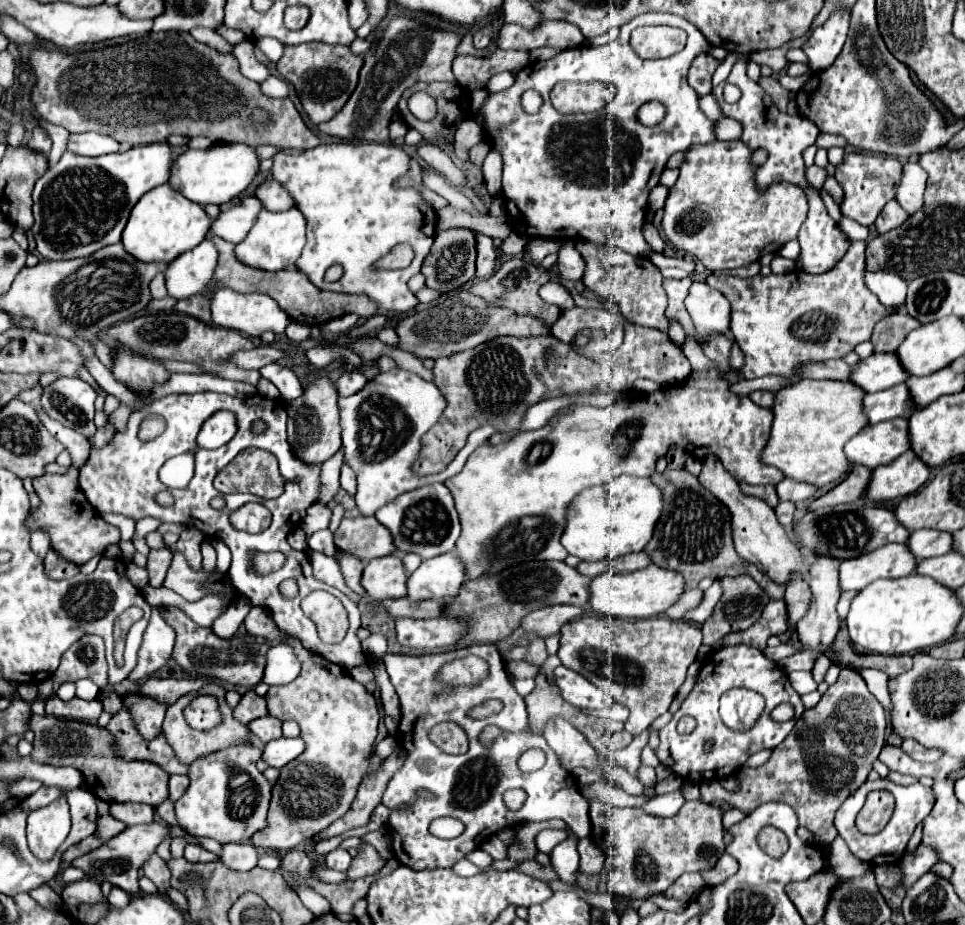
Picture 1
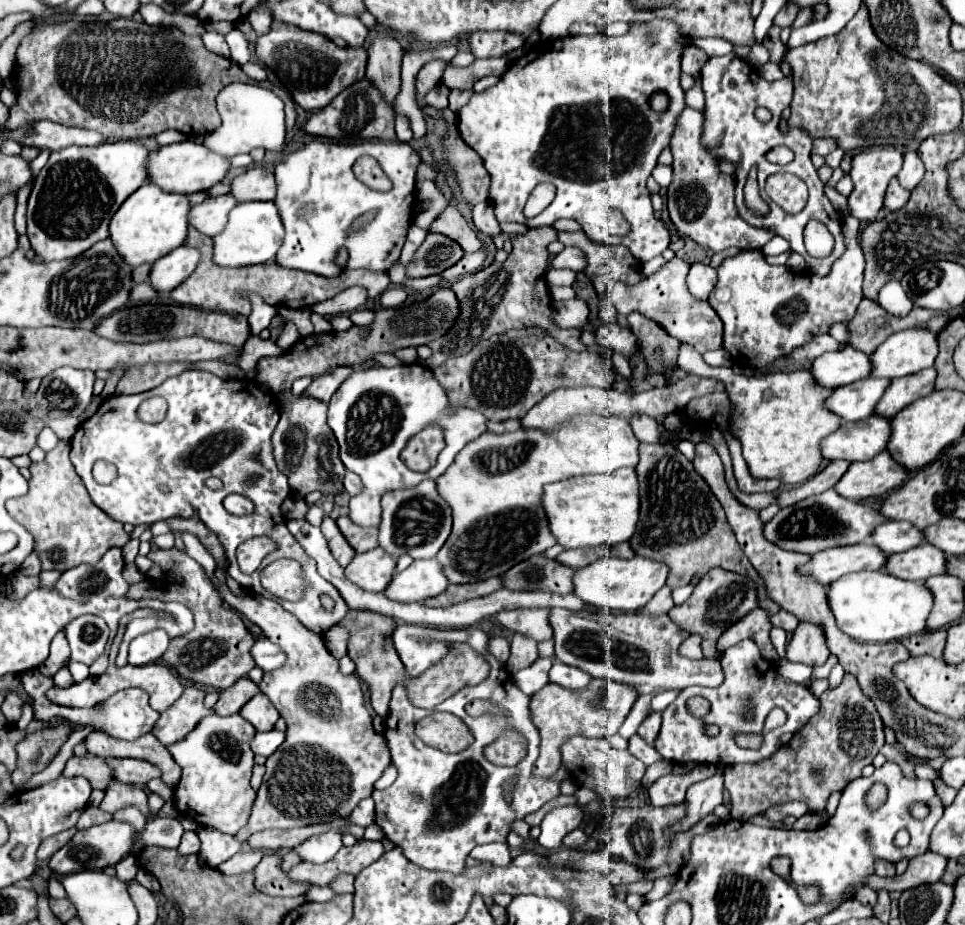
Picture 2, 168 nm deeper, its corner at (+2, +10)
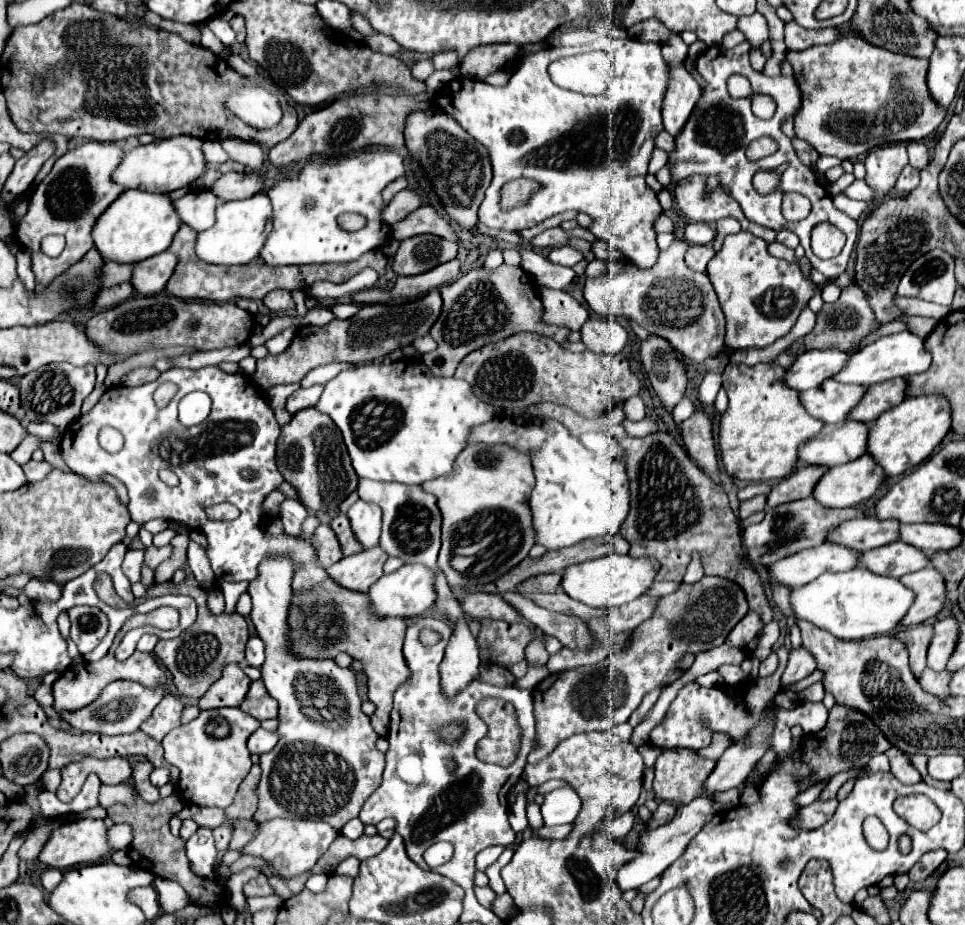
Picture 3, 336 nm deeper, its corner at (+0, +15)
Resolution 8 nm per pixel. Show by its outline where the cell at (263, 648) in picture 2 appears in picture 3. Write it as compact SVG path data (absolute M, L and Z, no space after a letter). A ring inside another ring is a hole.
M252 636L246 644L246 662L254 668L260 668L264 664L264 642L258 636Z

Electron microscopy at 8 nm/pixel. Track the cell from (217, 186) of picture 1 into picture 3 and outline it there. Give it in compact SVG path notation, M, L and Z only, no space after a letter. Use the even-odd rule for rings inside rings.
M174 136L174 138L158 138L146 146L138 146L130 150L120 168L116 168L116 182L124 184L124 188L144 188L150 192L170 194L172 190L190 186L194 180L204 176L206 158L202 152L202 140L194 136Z

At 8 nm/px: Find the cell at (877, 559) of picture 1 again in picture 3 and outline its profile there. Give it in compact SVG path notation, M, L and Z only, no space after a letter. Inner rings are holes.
M824 542L818 548L796 552L778 560L768 568L770 576L790 588L802 588L824 572L844 572L860 564L862 552L834 542Z

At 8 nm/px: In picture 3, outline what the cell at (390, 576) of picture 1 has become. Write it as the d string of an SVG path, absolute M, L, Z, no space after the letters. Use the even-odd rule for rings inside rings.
M376 546L338 560L326 572L334 582L342 584L344 588L368 592L368 588L382 578L382 566L386 560L388 554L380 546Z

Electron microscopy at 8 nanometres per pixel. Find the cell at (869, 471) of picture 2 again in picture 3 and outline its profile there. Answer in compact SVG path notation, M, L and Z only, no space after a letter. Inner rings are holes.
M864 454L848 464L828 468L812 496L828 508L856 506L858 502L868 500L882 486L884 476L884 468L880 468L872 456Z

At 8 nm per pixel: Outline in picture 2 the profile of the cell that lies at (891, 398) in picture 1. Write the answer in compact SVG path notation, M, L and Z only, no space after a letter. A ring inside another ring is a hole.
M866 379L842 385L832 391L824 401L830 413L836 413L842 421L860 421L874 415L874 407L884 395L890 381L886 379Z

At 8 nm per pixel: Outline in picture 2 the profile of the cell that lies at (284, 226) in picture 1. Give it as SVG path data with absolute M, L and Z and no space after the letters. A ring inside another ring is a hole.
M252 201L252 203L238 203L228 217L226 229L212 237L214 253L212 261L220 267L246 267L246 265L260 265L268 263L276 257L278 247L284 239L284 225L278 217L278 209L272 201Z

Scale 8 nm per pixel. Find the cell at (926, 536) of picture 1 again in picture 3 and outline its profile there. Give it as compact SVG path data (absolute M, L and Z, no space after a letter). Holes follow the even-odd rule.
M854 518L846 520L828 536L832 542L840 542L844 546L856 550L872 550L886 544L892 544L900 538L900 522L898 520L878 520L878 518Z

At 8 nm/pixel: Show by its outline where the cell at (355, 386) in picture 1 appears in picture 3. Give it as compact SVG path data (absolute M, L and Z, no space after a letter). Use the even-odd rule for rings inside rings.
M314 384L310 388L298 388L286 402L286 408L290 414L304 410L308 406L316 406L316 402L320 400L320 394L324 390L324 384Z

